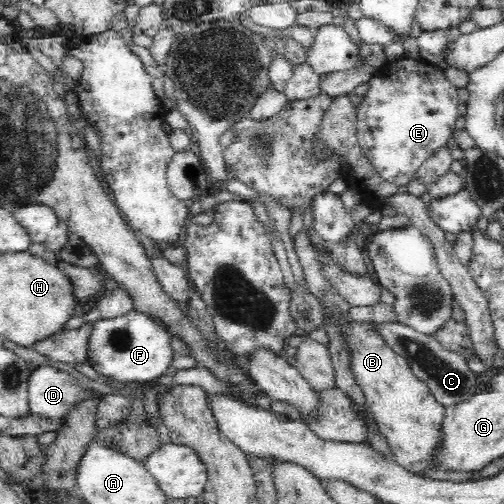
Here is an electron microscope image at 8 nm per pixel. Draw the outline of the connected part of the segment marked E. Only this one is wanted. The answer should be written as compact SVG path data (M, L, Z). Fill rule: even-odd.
M401 58L386 62L369 80L370 86L361 98L356 113L356 136L366 158L385 181L406 185L413 180L424 161L452 138L458 120L460 101L456 87L446 79L445 71L424 60Z

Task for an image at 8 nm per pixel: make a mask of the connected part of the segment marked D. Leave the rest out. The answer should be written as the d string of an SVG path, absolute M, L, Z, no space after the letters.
M48 365L32 367L29 412L50 420L62 418L81 400L82 392L84 389L72 373Z

